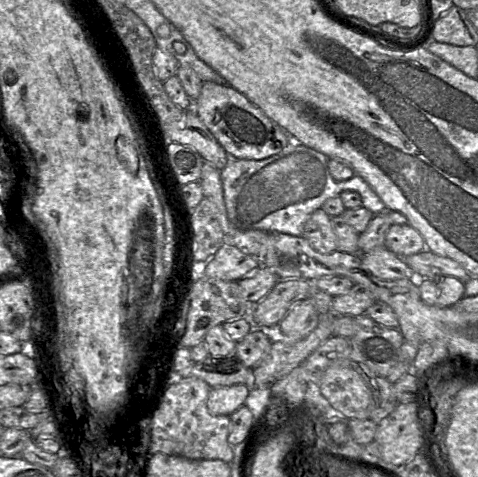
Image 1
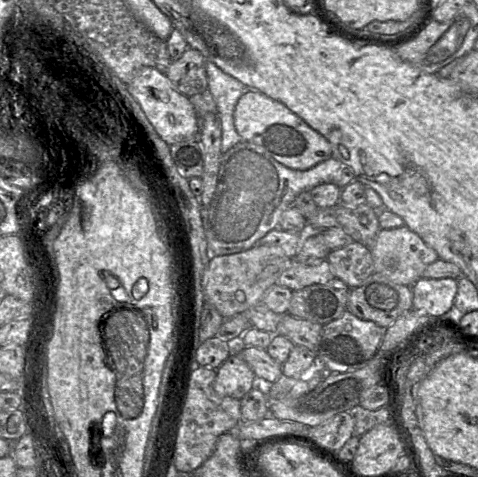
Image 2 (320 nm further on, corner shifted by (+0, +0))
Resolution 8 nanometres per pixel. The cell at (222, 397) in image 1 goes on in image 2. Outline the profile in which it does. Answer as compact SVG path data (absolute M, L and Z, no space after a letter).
M232 353L216 370L214 391L220 397L233 397L241 400L258 380L249 365Z

